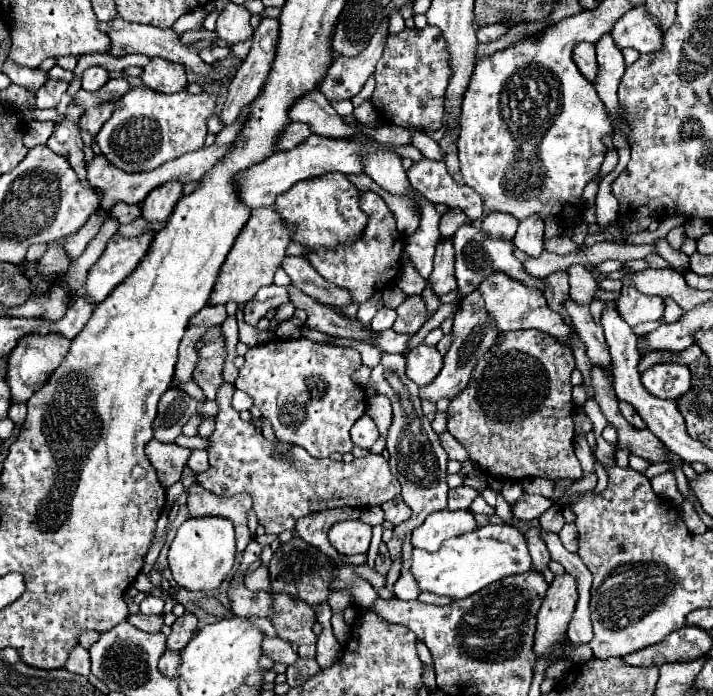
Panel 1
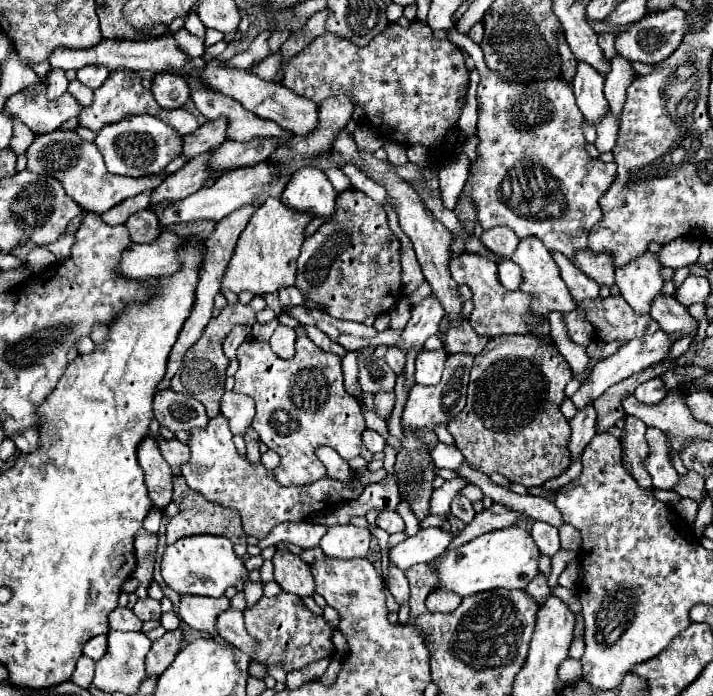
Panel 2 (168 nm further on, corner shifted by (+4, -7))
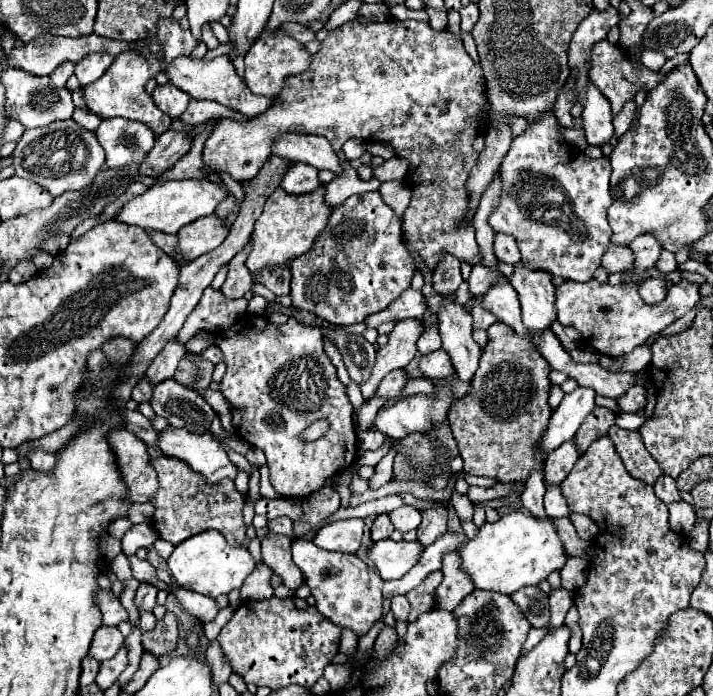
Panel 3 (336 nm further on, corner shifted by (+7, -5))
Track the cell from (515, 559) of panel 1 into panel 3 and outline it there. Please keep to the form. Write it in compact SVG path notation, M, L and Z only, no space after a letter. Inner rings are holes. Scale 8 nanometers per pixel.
M521 511L503 515L497 523L485 523L479 535L471 539L461 551L463 569L471 575L477 589L513 595L521 587L539 585L549 573L561 571L567 561L563 541L557 535L553 519L537 519Z

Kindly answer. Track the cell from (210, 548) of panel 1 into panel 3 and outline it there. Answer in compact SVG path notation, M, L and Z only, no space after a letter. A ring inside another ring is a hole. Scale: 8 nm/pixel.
M213 529L185 539L175 547L171 557L167 559L169 573L175 577L179 587L201 593L211 599L219 595L227 595L233 589L241 589L245 577L255 569L255 565L257 563L245 545L233 547L227 543L227 539L221 533Z

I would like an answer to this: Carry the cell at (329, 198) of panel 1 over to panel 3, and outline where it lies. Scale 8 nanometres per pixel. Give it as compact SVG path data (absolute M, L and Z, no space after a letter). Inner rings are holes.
M293 163L287 171L287 175L281 181L281 187L287 193L293 195L301 195L301 193L311 193L319 187L319 177L317 177L317 169L309 167L307 163Z

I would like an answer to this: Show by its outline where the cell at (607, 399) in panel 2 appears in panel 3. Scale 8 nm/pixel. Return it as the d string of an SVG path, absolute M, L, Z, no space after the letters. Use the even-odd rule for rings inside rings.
M595 407L595 409L591 411L591 415L585 419L585 423L579 427L577 435L575 435L575 445L577 445L577 449L579 449L581 453L585 453L587 447L589 447L595 439L607 435L607 431L609 431L609 427L611 427L613 423L615 423L615 413L613 413L613 411L609 411L609 409L605 409L605 407Z

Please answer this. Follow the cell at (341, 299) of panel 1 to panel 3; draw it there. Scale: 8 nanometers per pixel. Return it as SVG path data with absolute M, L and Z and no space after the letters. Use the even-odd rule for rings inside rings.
M273 267L273 271L261 271L261 275L253 275L255 283L265 285L275 295L289 295L291 271L287 267Z

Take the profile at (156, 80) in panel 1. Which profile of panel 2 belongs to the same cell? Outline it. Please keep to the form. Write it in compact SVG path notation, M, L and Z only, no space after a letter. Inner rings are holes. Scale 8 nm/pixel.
M158 73L152 79L152 95L162 109L178 109L190 97L190 89L184 77L172 73Z

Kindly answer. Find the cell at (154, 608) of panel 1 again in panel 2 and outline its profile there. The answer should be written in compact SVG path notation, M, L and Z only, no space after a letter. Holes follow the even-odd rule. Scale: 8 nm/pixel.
M146 597L146 599L138 599L138 603L132 609L136 613L138 619L142 621L150 621L150 619L160 619L162 611L160 611L160 601Z

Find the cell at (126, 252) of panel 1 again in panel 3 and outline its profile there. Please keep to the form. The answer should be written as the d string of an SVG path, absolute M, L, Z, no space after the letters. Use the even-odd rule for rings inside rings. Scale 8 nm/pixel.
M215 213L201 217L179 231L179 259L193 261L199 255L205 255L219 247L229 235L229 225L225 219L219 219Z

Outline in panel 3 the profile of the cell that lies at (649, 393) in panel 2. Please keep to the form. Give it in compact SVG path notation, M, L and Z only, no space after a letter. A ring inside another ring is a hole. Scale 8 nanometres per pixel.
M633 385L629 391L625 391L621 395L621 399L615 399L617 407L621 413L635 413L639 409L645 407L645 387L641 385Z

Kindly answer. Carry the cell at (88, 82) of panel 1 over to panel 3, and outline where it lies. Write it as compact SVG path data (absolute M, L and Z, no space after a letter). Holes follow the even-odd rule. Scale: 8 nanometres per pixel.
M87 55L85 59L81 59L81 63L77 63L75 67L75 75L81 83L81 87L97 81L113 63L113 55Z

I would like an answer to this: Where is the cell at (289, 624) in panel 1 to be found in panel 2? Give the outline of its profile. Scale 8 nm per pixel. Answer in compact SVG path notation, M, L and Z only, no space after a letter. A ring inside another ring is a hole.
M278 593L276 597L262 597L252 609L244 611L244 621L248 633L258 639L260 651L254 659L264 665L270 663L284 663L286 671L302 669L312 661L330 657L332 647L332 629L324 621L324 617L314 615L300 597L290 593Z

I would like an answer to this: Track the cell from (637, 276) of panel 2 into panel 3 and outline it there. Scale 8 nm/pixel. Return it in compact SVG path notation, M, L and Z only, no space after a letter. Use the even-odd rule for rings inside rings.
M649 233L633 239L629 247L633 249L633 255L635 255L635 267L653 267L661 253L661 245L657 243L655 235L649 235Z

